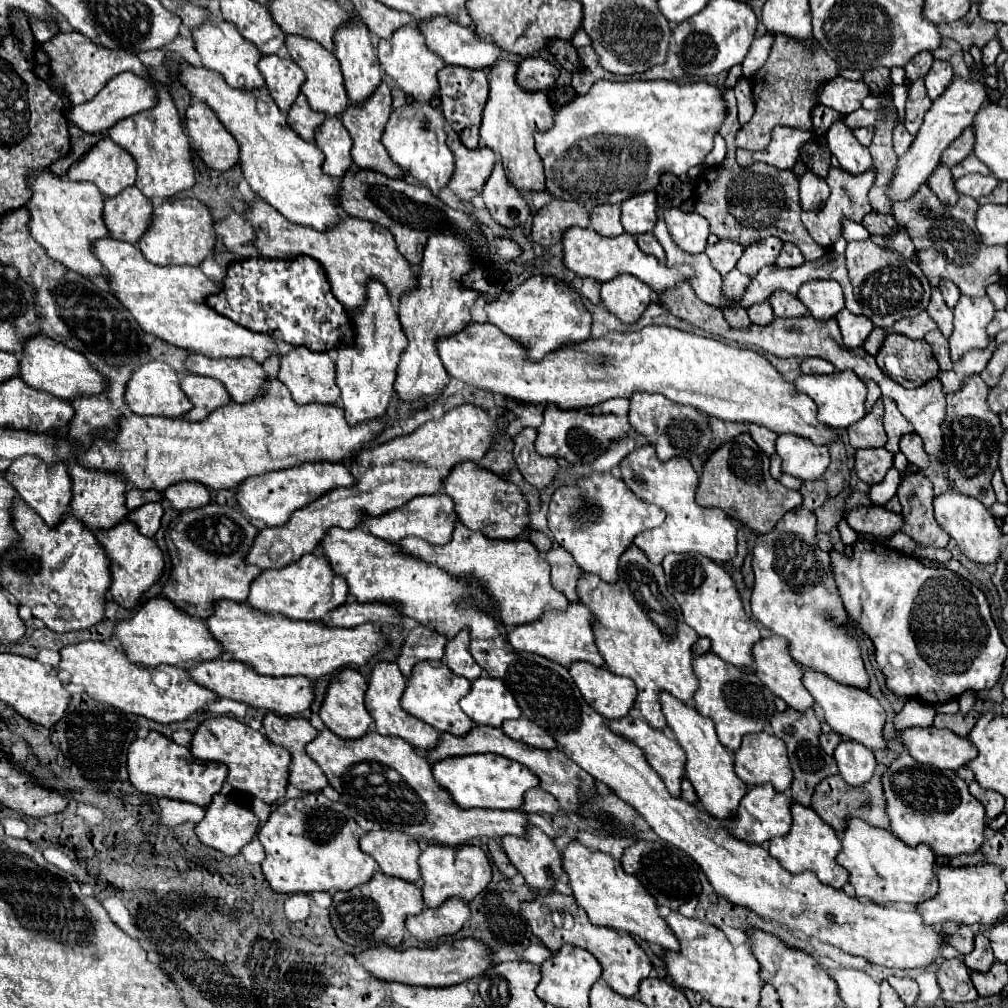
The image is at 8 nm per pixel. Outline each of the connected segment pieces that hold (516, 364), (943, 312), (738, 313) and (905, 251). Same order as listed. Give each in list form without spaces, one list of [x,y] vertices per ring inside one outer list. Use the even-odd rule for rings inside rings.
[[[468,324],[462,332],[442,338],[438,342],[438,354],[444,362],[444,368],[450,376],[472,384],[482,390],[490,390],[494,394],[508,396],[510,400],[524,402],[524,404],[556,404],[562,408],[588,408],[610,398],[630,398],[634,392],[658,392],[672,402],[690,404],[702,410],[708,416],[728,420],[728,422],[746,422],[746,424],[762,424],[776,434],[790,432],[796,436],[808,438],[812,444],[830,446],[838,440],[834,428],[818,422],[818,406],[808,394],[794,390],[792,382],[786,382],[780,372],[766,360],[766,356],[746,350],[728,346],[724,342],[704,338],[698,334],[682,332],[670,326],[646,326],[640,332],[608,332],[602,338],[588,338],[580,344],[566,344],[560,350],[546,354],[546,358],[532,362],[524,346],[506,336],[494,324]]]
[[[932,288],[932,300],[930,300],[926,312],[936,322],[938,330],[944,334],[944,338],[950,338],[950,334],[952,334],[952,310],[946,306],[938,288]]]
[[[746,308],[724,310],[724,318],[726,318],[726,322],[728,322],[730,326],[734,326],[734,328],[746,328],[746,326],[752,324],[750,318],[748,318],[748,314],[746,314]]]
[[[900,226],[900,232],[890,234],[890,236],[884,236],[884,238],[890,242],[890,250],[894,250],[894,252],[906,256],[906,258],[910,258],[916,252],[914,250],[914,244],[912,244],[912,240],[908,236],[908,232],[902,226]]]

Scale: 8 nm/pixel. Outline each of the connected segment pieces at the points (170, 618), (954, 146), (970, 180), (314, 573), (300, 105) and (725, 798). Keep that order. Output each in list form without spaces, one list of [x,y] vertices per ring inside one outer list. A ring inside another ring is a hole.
[[[150,598],[134,614],[132,620],[118,622],[114,638],[122,642],[126,656],[132,662],[156,668],[160,664],[198,664],[222,658],[222,644],[210,634],[204,620],[196,620],[184,610],[176,608],[170,600]]]
[[[966,128],[962,134],[960,134],[960,138],[956,138],[950,146],[948,146],[948,150],[944,152],[944,156],[942,156],[942,164],[944,166],[948,166],[948,168],[952,168],[952,166],[956,166],[958,162],[962,162],[970,152],[972,152],[972,148],[974,148],[974,130],[972,128]]]
[[[968,174],[968,176],[962,176],[960,180],[956,180],[954,186],[956,186],[956,190],[958,190],[960,194],[972,196],[972,198],[980,198],[980,196],[990,194],[990,192],[998,186],[998,180],[996,180],[994,176]]]
[[[306,554],[298,562],[280,568],[262,572],[250,586],[248,604],[266,610],[266,612],[282,612],[294,620],[322,620],[338,606],[348,600],[348,584],[342,576],[334,574],[330,562],[324,556]]]
[[[300,94],[294,102],[294,106],[290,108],[288,112],[288,124],[290,128],[300,136],[304,138],[306,142],[314,142],[314,132],[316,128],[324,122],[324,114],[322,112],[314,112],[310,110],[310,104],[306,102],[306,96]]]
[[[668,692],[660,694],[662,700],[662,712],[666,716],[668,726],[672,728],[674,736],[678,738],[682,750],[686,752],[688,760],[686,760],[686,776],[692,782],[702,808],[712,814],[714,818],[720,820],[730,820],[736,816],[736,808],[738,802],[742,800],[742,796],[746,794],[748,786],[736,776],[734,772],[734,758],[732,754],[720,744],[716,730],[714,730],[714,722],[710,718],[702,718],[694,706],[686,706],[684,702],[680,702],[678,698],[674,698]]]

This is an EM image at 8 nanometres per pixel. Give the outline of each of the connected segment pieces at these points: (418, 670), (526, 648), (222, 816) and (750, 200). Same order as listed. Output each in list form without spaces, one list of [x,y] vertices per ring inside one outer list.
[[[420,662],[414,666],[414,674],[408,678],[408,688],[402,696],[402,708],[414,718],[430,724],[438,732],[450,732],[454,736],[466,736],[474,722],[460,710],[460,698],[470,692],[472,682],[456,676],[442,662]]]
[[[572,602],[562,612],[544,610],[540,620],[522,624],[522,626],[514,626],[508,634],[508,642],[516,652],[534,652],[534,654],[550,658],[552,662],[558,662],[566,668],[580,660],[590,662],[594,666],[604,666],[604,658],[600,656],[596,642],[594,642],[594,634],[592,634],[594,622],[596,622],[596,618],[590,614],[590,610],[586,606],[582,606],[580,602]]]
[[[216,794],[206,806],[206,816],[196,824],[196,834],[204,846],[210,846],[226,856],[240,854],[258,832],[258,818],[250,808],[238,806],[228,796]]]
[[[726,90],[724,96],[728,102],[728,118],[720,128],[720,136],[726,140],[728,150],[720,166],[708,168],[702,174],[696,198],[696,212],[710,222],[712,234],[716,234],[722,240],[732,240],[742,246],[750,246],[768,236],[778,236],[782,238],[782,242],[796,244],[806,260],[818,260],[824,254],[824,248],[810,238],[808,230],[800,220],[802,208],[798,202],[798,176],[792,170],[776,170],[774,166],[760,162],[746,168],[738,166],[734,158],[736,154],[734,138],[736,132],[740,130],[740,122],[736,112],[734,90]]]

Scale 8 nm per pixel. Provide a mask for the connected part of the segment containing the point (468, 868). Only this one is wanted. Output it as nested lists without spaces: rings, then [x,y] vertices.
[[[432,844],[420,856],[420,872],[422,872],[422,898],[428,908],[438,908],[448,898],[456,896],[464,902],[472,902],[492,880],[492,868],[488,856],[478,846],[442,846]]]

